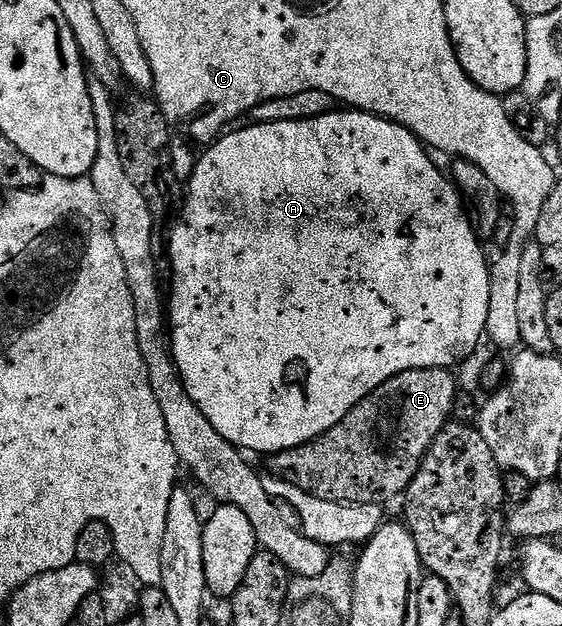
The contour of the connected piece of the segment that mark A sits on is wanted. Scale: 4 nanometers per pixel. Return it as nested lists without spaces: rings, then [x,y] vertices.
[[[347,107],[342,111],[344,113],[332,111],[304,121],[261,123],[260,125],[247,123],[244,129],[236,128],[234,131],[224,132],[218,140],[204,148],[207,150],[204,151],[203,158],[196,163],[195,170],[191,173],[191,186],[187,189],[187,202],[183,205],[183,214],[180,215],[179,222],[176,223],[175,230],[171,233],[171,269],[175,272],[175,282],[171,285],[171,293],[169,289],[171,356],[175,358],[175,365],[179,369],[189,399],[193,399],[193,403],[197,403],[201,415],[205,415],[205,419],[209,419],[209,423],[213,423],[217,435],[221,435],[226,441],[233,443],[236,449],[246,451],[248,454],[264,453],[264,455],[270,455],[280,453],[286,449],[301,447],[305,443],[317,439],[325,431],[337,427],[337,423],[341,423],[341,419],[345,419],[345,415],[349,415],[349,411],[353,411],[353,407],[357,407],[357,403],[364,401],[370,393],[377,391],[377,387],[381,387],[389,379],[414,369],[451,369],[455,367],[458,361],[465,360],[478,347],[479,340],[482,342],[487,332],[489,275],[491,274],[489,257],[483,254],[484,246],[475,233],[472,218],[465,208],[464,198],[455,182],[444,170],[442,173],[435,166],[434,159],[436,160],[436,158],[432,156],[427,146],[422,141],[418,141],[405,127],[401,127],[392,121],[386,121],[375,113],[365,113],[362,109]]]

